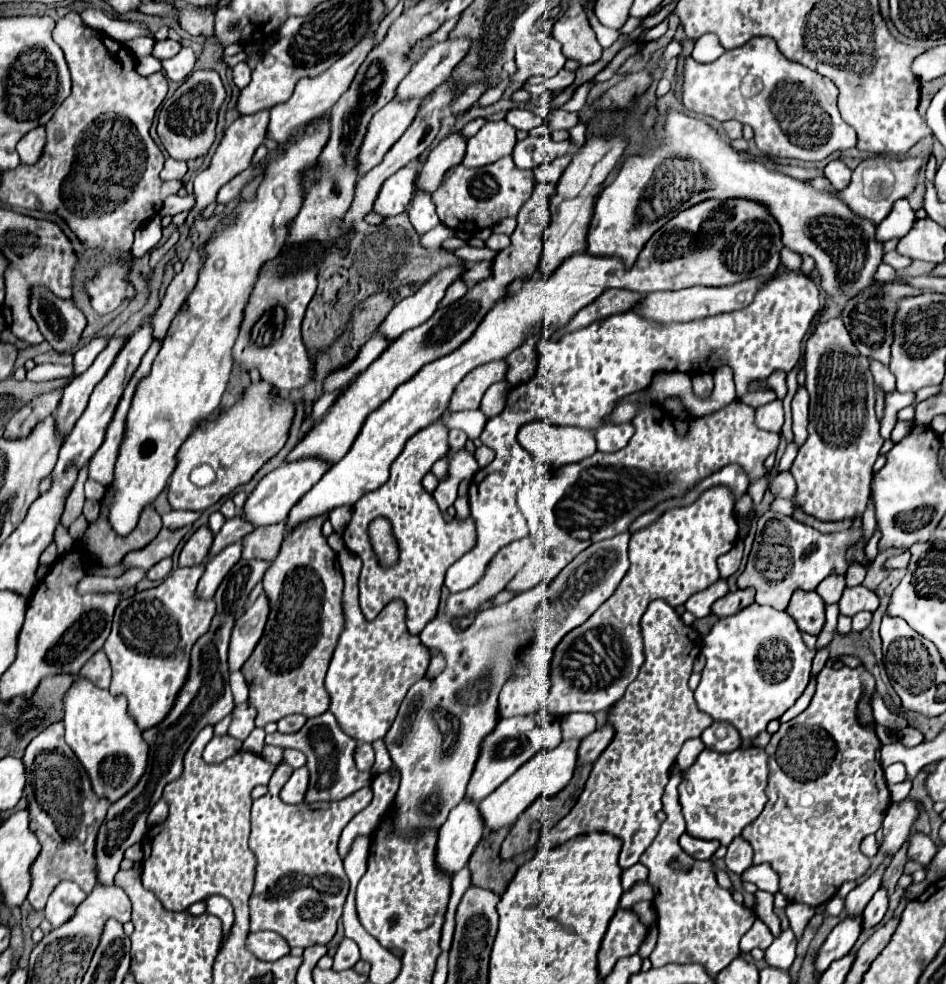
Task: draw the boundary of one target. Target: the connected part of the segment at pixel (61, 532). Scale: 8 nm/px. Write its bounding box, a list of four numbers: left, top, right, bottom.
[55,525,73,555]

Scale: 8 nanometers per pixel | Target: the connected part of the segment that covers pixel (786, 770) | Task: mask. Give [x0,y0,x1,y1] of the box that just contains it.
[743,665,891,905]

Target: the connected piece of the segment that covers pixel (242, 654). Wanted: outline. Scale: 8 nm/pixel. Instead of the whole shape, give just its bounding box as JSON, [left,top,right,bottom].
[229,593,267,671]

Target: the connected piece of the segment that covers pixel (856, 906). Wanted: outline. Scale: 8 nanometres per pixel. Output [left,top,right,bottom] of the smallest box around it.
[843,857,889,917]

